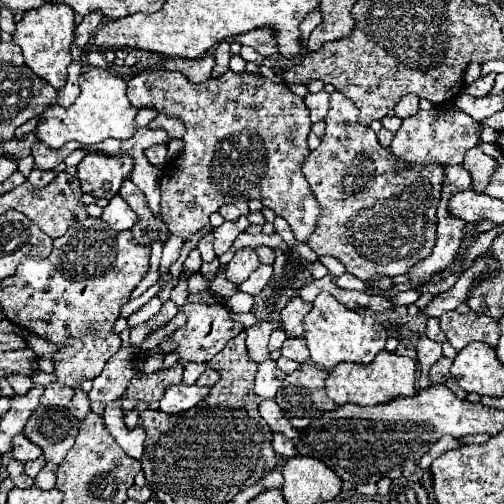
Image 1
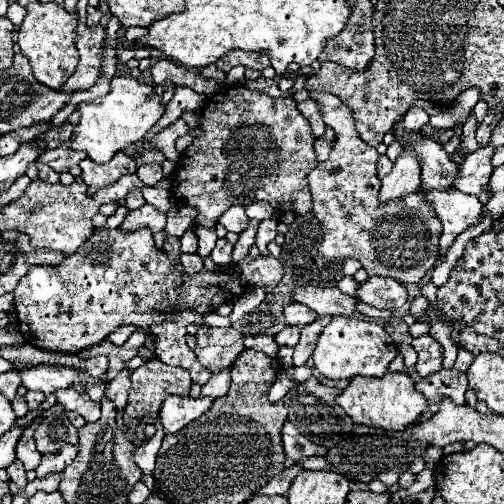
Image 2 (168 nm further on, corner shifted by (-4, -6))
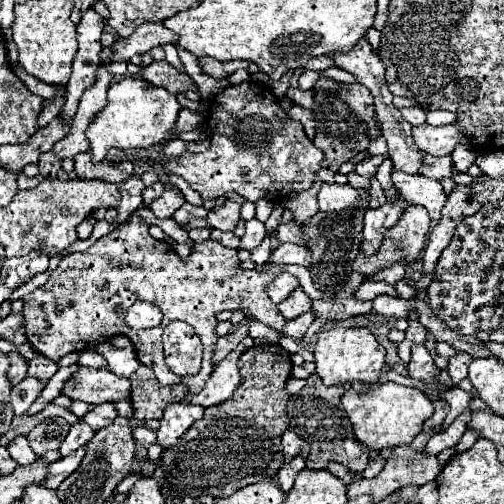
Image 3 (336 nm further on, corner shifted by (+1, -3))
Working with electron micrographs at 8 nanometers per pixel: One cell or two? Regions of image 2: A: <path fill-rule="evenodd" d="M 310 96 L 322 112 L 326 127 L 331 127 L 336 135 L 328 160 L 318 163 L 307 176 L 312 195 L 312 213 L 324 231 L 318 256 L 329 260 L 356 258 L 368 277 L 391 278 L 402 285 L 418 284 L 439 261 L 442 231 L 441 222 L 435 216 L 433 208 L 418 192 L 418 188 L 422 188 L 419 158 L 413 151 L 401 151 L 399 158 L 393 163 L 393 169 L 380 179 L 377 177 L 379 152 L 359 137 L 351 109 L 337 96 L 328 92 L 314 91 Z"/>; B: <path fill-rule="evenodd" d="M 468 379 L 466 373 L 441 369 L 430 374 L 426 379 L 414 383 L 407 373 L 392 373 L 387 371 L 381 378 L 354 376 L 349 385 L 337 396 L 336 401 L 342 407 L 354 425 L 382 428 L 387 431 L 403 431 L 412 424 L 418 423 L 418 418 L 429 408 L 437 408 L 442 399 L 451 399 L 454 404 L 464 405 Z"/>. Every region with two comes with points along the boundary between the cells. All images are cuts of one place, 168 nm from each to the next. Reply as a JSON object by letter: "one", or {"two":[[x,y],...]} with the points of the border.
{"A":{"two":[[381,179],[378,189],[378,200],[381,203],[386,203],[415,190],[417,191]]},"B":{"two":[[415,383],[414,387],[425,397],[427,402]]}}

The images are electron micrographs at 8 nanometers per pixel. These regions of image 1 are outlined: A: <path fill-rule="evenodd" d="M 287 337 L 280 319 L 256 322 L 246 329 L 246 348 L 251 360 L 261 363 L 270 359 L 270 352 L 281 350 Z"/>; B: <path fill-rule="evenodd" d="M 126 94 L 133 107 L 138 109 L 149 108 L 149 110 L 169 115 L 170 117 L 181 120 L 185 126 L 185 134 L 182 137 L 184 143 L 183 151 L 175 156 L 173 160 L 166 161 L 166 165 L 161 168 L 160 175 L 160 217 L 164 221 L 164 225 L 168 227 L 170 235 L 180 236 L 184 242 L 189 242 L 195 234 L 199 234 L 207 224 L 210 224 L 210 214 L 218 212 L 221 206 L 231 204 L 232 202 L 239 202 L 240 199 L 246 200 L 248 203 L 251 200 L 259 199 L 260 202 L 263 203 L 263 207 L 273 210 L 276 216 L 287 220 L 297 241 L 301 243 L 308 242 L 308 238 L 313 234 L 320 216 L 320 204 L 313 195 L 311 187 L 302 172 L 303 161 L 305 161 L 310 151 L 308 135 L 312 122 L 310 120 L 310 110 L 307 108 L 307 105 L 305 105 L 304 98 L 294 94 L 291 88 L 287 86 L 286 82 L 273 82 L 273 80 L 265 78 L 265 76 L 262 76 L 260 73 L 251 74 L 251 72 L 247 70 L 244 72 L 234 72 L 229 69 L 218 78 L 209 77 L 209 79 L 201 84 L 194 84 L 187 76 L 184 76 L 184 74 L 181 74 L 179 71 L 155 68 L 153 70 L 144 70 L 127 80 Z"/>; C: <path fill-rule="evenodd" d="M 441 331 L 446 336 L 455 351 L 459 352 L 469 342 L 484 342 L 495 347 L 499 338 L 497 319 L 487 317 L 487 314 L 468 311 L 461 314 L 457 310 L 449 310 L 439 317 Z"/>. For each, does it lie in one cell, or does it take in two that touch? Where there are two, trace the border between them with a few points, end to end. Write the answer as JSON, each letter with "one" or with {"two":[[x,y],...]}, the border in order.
{"A":{"two":[[281,327],[278,326],[269,336],[267,348],[270,351]]},"B":"one","C":"one"}

